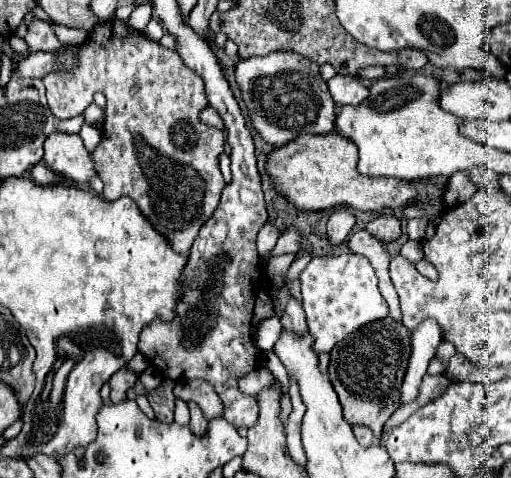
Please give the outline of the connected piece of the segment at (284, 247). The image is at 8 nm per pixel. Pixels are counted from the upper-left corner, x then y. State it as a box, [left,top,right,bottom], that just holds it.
[272,227,302,255]

